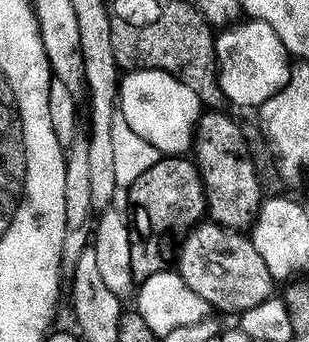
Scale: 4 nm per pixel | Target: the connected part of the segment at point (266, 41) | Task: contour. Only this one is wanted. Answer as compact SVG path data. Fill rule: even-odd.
M253 19L244 21L231 24L217 34L214 55L218 63L218 82L231 106L261 107L288 83L292 72L292 57L287 53L280 35L276 35L268 23Z

